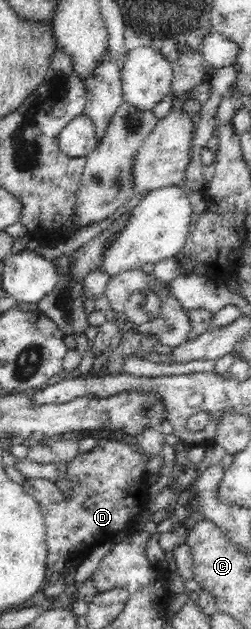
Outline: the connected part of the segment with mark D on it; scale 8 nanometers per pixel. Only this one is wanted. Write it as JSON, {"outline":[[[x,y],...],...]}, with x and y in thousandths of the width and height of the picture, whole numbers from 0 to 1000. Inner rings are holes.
{"outline":[[[390,698],[378,711],[343,719],[319,720],[279,733],[243,738],[251,758],[283,766],[291,784],[275,792],[255,792],[247,782],[215,766],[163,762],[104,762],[88,769],[96,781],[112,782],[155,803],[175,820],[183,839],[179,862],[191,868],[187,905],[191,914],[239,913],[271,892],[291,889],[295,879],[331,873],[367,874],[386,866],[446,860],[450,854],[486,846],[506,835],[542,833],[562,816],[586,809],[586,777],[594,769],[582,765],[582,734],[590,727],[562,722],[538,711],[474,700]]]}

